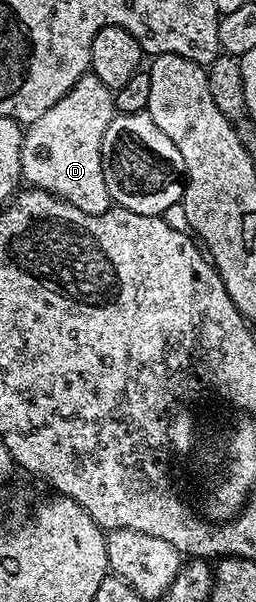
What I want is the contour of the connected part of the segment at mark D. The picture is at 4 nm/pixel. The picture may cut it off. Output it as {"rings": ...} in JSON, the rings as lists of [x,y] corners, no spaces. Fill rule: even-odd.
{"rings":[[[85,74],[37,121],[33,121],[24,130],[21,144],[21,179],[36,191],[47,191],[56,195],[69,205],[77,205],[81,213],[103,215],[110,211],[113,204],[109,197],[109,189],[105,189],[105,173],[101,169],[101,137],[105,137],[105,129],[109,129],[109,121],[116,115],[115,96],[111,88],[105,86],[96,75]]]}

